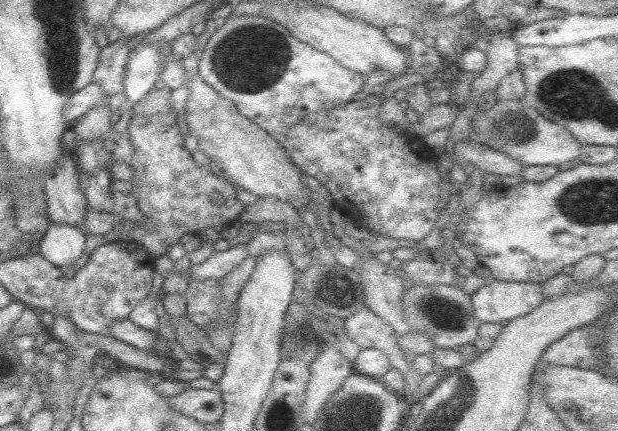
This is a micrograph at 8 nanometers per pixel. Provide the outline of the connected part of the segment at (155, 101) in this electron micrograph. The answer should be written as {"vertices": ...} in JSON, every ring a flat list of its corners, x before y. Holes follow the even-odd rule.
{"vertices":[[167,86,160,89,153,87,141,100,132,105,128,128,128,138,133,150,129,164,133,169,131,181,133,186,128,194,136,201,141,214,140,218,145,219,145,222,137,223,129,231,132,240,146,249,154,260,164,256,169,246,179,243,183,234,200,234,200,231,206,227,215,227,218,230,224,224,237,219,244,210,243,204,237,199,233,185,225,179,224,175,213,175,207,167,197,166,191,154,185,152,184,138,177,125,177,113,173,113,169,104,171,92,172,90],[216,193,223,195,226,200,221,206,212,203,212,196]]}

